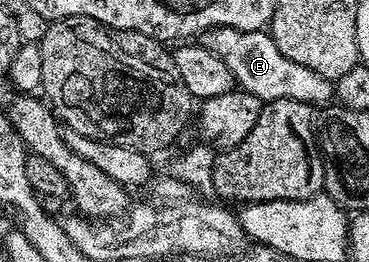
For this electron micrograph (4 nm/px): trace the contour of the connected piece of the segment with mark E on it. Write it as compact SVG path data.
M210 28L202 33L201 44L213 54L217 54L217 58L221 58L225 66L229 66L229 70L235 76L236 85L242 91L253 94L260 102L293 98L312 106L332 103L332 81L285 58L285 54L277 50L273 38L266 31L246 32L236 28Z

